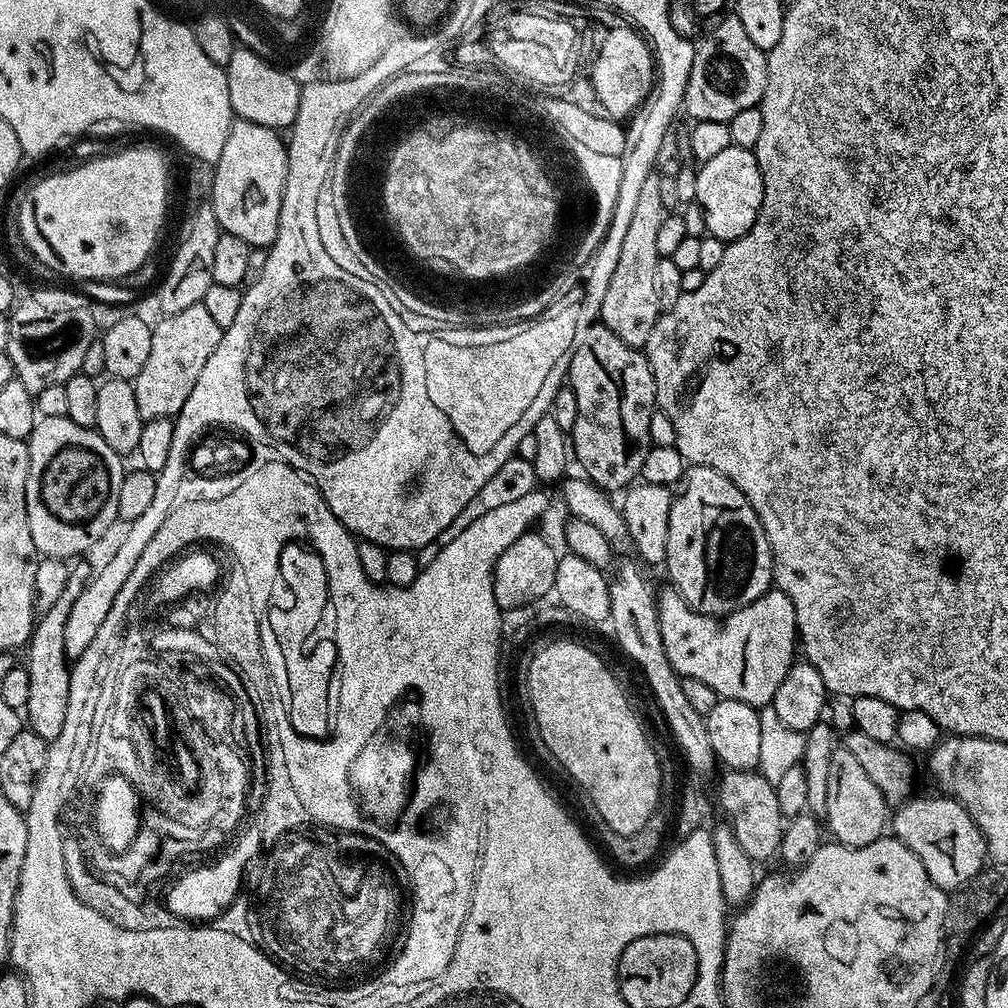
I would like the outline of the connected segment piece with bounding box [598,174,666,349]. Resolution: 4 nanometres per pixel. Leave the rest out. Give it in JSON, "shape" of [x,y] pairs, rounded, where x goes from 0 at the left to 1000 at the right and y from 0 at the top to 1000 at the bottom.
{"shape":[[[648,173],[641,177],[634,189],[633,201],[625,224],[622,225],[609,272],[601,287],[601,296],[597,296],[593,314],[594,320],[609,327],[609,331],[613,331],[613,335],[617,335],[617,339],[621,339],[621,343],[626,345],[638,346],[642,342],[645,327],[649,327],[651,316],[657,309],[653,300],[653,260],[657,255],[653,252],[652,231],[660,213],[655,175]]]}

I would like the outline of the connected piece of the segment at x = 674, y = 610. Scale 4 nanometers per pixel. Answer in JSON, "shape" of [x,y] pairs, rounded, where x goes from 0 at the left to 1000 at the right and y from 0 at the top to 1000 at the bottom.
{"shape":[[[660,581],[659,584],[654,584],[651,604],[653,621],[657,625],[657,641],[661,641],[661,653],[665,653],[665,661],[672,671],[679,675],[700,677],[700,681],[704,681],[704,685],[708,685],[711,691],[740,696],[751,704],[765,699],[769,686],[788,658],[786,650],[789,647],[791,650],[792,647],[788,597],[784,597],[784,593],[780,593],[778,587],[763,585],[760,589],[756,589],[756,593],[744,597],[744,601],[725,607],[722,611],[712,612],[697,611],[695,607],[688,606],[671,588],[670,583]]]}

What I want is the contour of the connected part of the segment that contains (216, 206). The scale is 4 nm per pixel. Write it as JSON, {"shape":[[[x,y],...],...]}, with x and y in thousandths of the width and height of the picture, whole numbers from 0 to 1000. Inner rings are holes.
{"shape":[[[235,118],[224,137],[224,145],[220,145],[212,164],[214,172],[208,201],[219,227],[232,232],[232,236],[240,236],[240,240],[247,242],[250,247],[269,246],[276,232],[276,212],[280,208],[280,188],[284,185],[286,145],[283,136],[275,128]]]}

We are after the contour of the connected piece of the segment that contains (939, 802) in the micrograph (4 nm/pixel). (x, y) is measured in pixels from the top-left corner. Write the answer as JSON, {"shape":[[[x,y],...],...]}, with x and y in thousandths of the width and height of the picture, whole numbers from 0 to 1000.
{"shape":[[[939,788],[928,789],[898,794],[884,807],[883,821],[890,833],[911,847],[911,855],[919,859],[919,867],[930,879],[947,883],[963,875],[978,860],[980,840],[968,813],[949,794]]]}

